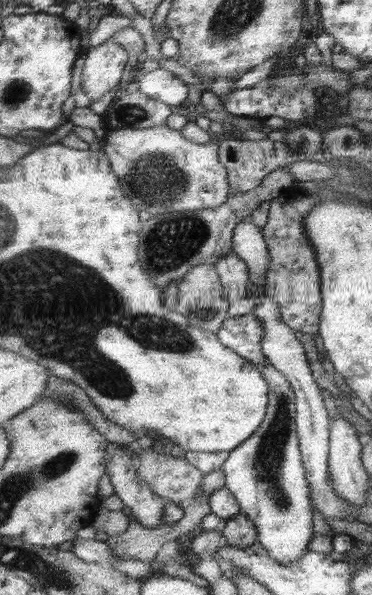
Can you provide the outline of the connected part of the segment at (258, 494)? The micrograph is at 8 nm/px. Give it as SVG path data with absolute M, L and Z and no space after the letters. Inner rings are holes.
M270 361L261 371L270 383L269 414L267 414L259 431L235 451L232 451L223 470L227 473L229 489L237 496L244 513L247 513L255 521L257 529L260 531L258 541L265 545L265 549L273 555L273 559L277 559L283 565L293 565L293 563L303 559L303 555L307 553L307 549L310 549L309 545L311 545L316 533L314 500L311 499L312 489L308 481L308 472L305 468L305 457L303 457L303 447L299 435L298 398L291 381Z

